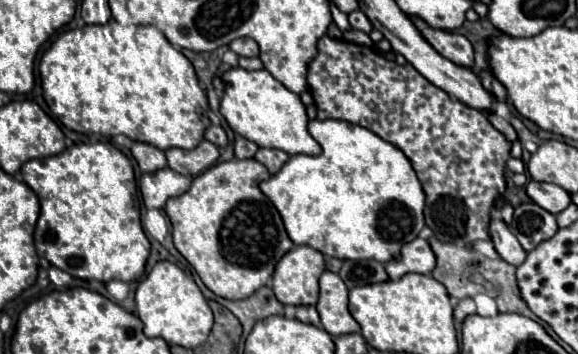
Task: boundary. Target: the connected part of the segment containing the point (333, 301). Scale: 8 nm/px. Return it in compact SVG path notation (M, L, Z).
M329 270L321 274L317 312L321 316L323 328L331 336L359 332L359 324L347 310L347 286L339 278L339 274L333 274Z

